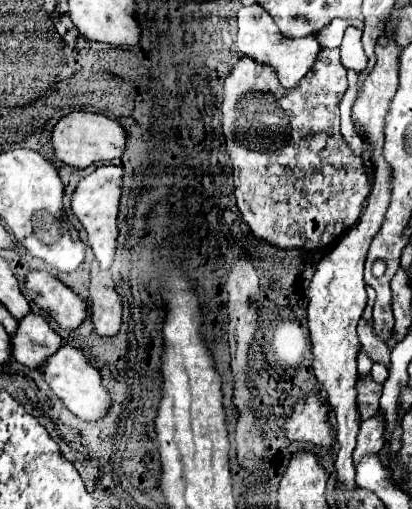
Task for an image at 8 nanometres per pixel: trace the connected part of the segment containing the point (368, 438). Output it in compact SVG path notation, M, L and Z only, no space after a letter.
M379 414L371 420L365 420L361 424L359 436L357 436L357 448L353 452L355 466L363 460L367 454L377 454L379 448L383 448L383 420L379 420Z

